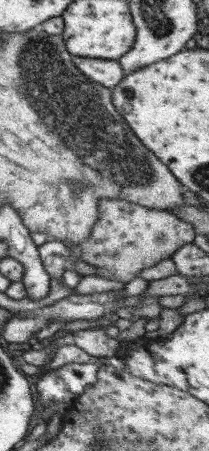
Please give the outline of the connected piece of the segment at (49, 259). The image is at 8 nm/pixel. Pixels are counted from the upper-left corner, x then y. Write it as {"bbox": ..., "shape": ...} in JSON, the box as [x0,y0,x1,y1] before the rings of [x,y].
{"bbox":[37,240,96,281],"shape":[[[50,240],[39,245],[37,248],[41,265],[50,278],[59,281],[64,270],[75,271],[81,277],[95,274],[96,269],[84,263],[81,259],[75,258],[62,242]]]}

